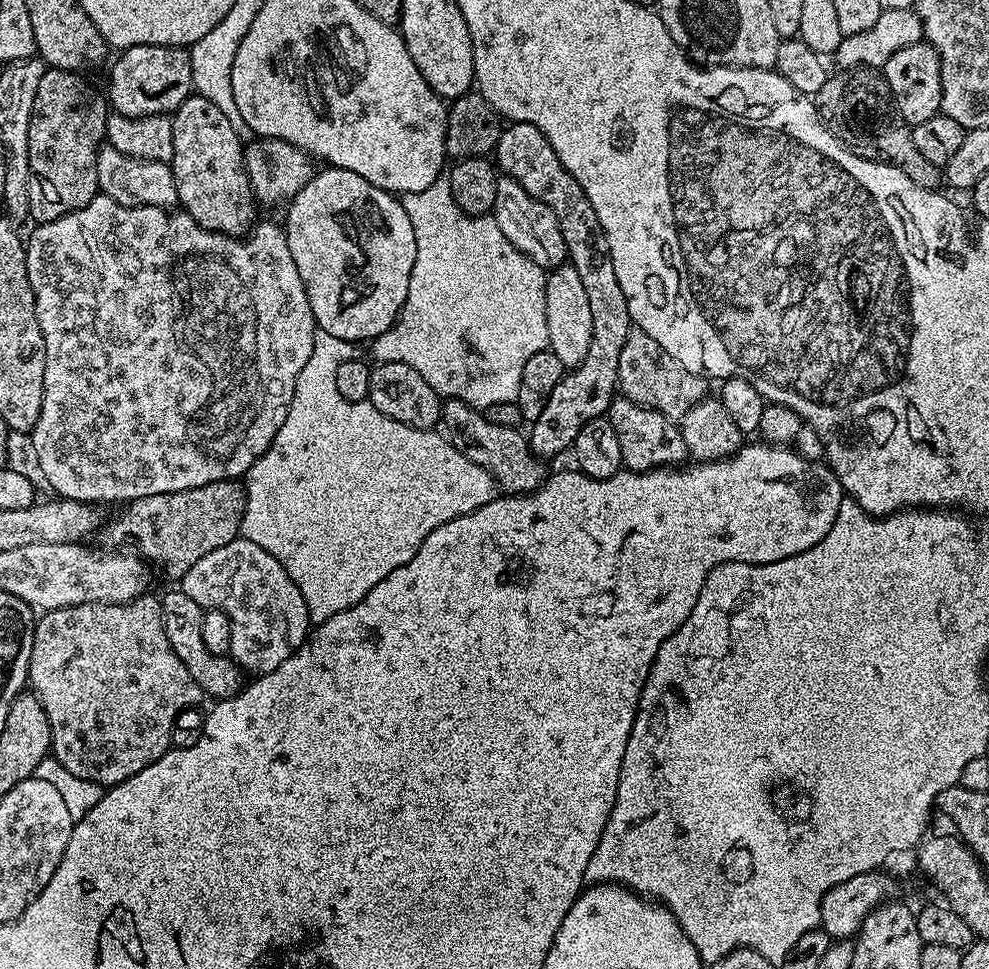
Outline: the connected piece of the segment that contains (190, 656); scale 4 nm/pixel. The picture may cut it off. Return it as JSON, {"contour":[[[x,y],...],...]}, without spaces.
{"contour":[[[182,590],[163,593],[160,596],[162,606],[162,626],[166,626],[166,638],[170,638],[170,646],[178,658],[182,658],[182,666],[190,670],[194,682],[198,682],[201,693],[205,697],[212,696],[213,701],[228,700],[237,696],[242,690],[241,669],[235,660],[228,656],[219,656],[206,650],[206,642],[202,642],[202,618],[205,609],[201,608],[194,598],[190,598]]]}

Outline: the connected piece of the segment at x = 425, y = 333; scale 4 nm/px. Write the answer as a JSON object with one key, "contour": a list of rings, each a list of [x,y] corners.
{"contour":[[[447,178],[434,181],[430,186],[426,186],[426,190],[403,193],[402,199],[406,214],[410,214],[410,226],[414,226],[414,238],[416,239],[414,270],[410,274],[410,290],[406,294],[406,302],[402,306],[396,323],[371,341],[370,348],[372,348],[373,356],[371,359],[382,364],[402,362],[406,366],[418,370],[418,374],[422,374],[422,378],[426,378],[426,382],[430,382],[432,389],[441,398],[461,400],[472,408],[483,410],[495,403],[515,401],[518,386],[522,382],[522,366],[526,366],[527,360],[533,354],[538,354],[548,348],[546,298],[544,297],[545,269],[540,268],[526,254],[522,254],[515,248],[510,242],[510,238],[506,238],[506,234],[502,234],[502,230],[498,230],[498,222],[493,216],[490,214],[469,216],[468,213],[460,211],[458,202],[454,202],[454,194],[450,194],[450,182]]]}

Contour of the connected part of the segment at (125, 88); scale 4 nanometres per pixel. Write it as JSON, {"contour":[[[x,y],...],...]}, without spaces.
{"contour":[[[134,46],[125,48],[119,53],[116,65],[108,76],[108,92],[106,99],[111,111],[126,118],[142,118],[143,116],[166,116],[175,112],[182,102],[193,95],[192,75],[190,74],[190,58],[184,48],[174,46]]]}

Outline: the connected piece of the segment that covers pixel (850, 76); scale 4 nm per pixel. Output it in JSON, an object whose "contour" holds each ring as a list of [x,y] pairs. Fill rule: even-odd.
{"contour":[[[846,68],[829,75],[826,86],[822,86],[814,97],[814,103],[820,123],[830,130],[830,134],[834,134],[834,138],[838,138],[846,150],[858,154],[858,158],[902,170],[902,174],[906,174],[906,178],[917,186],[939,189],[942,184],[941,169],[934,162],[926,162],[926,158],[922,158],[922,153],[914,146],[911,127],[894,111],[891,99],[885,98],[887,96],[884,77],[877,69]]]}

